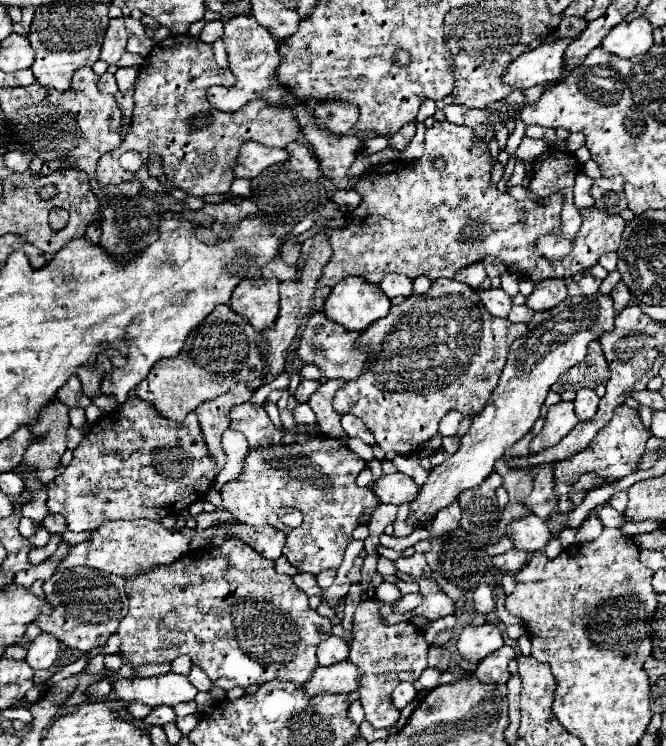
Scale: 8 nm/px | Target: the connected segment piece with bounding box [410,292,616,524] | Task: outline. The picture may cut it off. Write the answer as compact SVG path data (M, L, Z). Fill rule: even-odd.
M600 292L592 296L568 296L552 310L534 314L534 318L528 322L528 332L510 346L500 384L492 392L484 412L474 416L468 434L460 440L460 450L430 470L430 476L420 488L420 494L410 504L412 522L426 522L438 510L454 502L462 490L476 488L480 482L484 482L504 450L530 432L540 416L540 406L544 404L550 386L568 368L586 358L588 344L600 338L604 332L612 330L614 318L616 312L612 308L612 298Z

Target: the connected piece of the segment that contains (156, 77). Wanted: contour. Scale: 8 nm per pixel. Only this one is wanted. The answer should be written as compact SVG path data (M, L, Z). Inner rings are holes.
M190 34L168 36L166 40L154 44L138 70L130 130L116 150L106 152L98 160L96 180L102 186L140 180L144 190L166 192L166 186L162 186L158 178L148 172L150 158L160 156L164 176L168 184L172 184L168 188L180 188L190 196L226 194L234 180L232 166L236 164L238 148L244 142L254 140L266 146L284 148L288 142L298 138L300 124L292 106L274 106L258 98L236 112L222 112L216 110L206 98L206 90L214 84L232 86L232 72L216 64L212 44L206 44ZM126 150L140 152L144 160L142 168L134 174L122 170L118 164L120 154Z

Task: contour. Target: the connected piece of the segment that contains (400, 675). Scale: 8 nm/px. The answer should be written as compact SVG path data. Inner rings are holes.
M364 600L358 604L352 632L354 640L350 644L348 660L360 670L358 692L366 720L372 724L372 728L390 728L400 716L400 710L392 706L390 694L402 680L418 680L422 670L428 668L428 644L424 640L424 634L408 622L398 622L394 626L382 624L374 600Z

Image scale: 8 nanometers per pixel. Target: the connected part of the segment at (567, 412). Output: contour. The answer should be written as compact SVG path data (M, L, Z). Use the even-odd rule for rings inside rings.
M558 402L554 406L548 408L546 414L546 422L540 434L534 436L534 440L530 442L530 452L540 452L544 448L554 446L560 438L564 438L576 424L580 422L580 418L574 412L574 402Z

